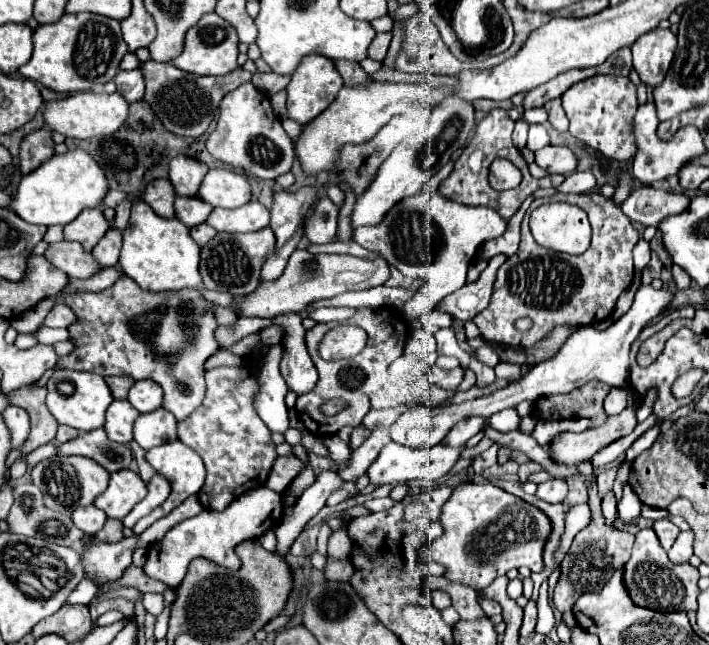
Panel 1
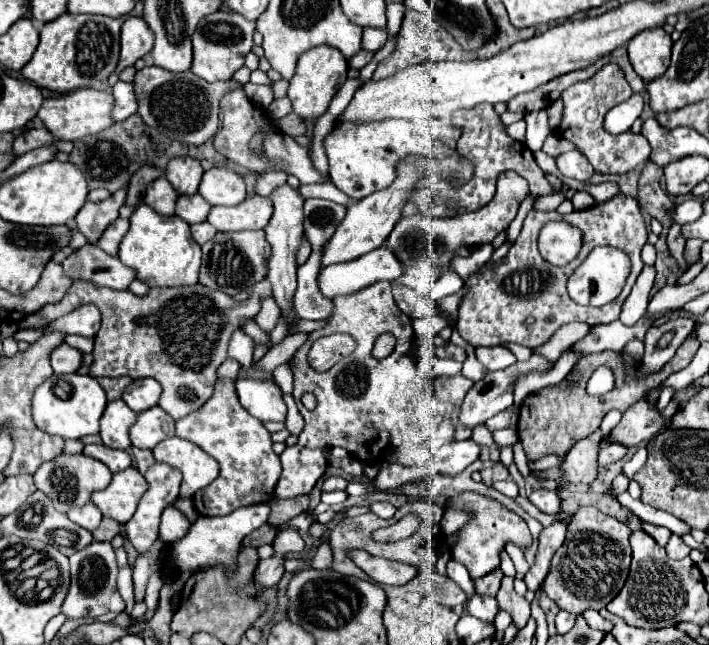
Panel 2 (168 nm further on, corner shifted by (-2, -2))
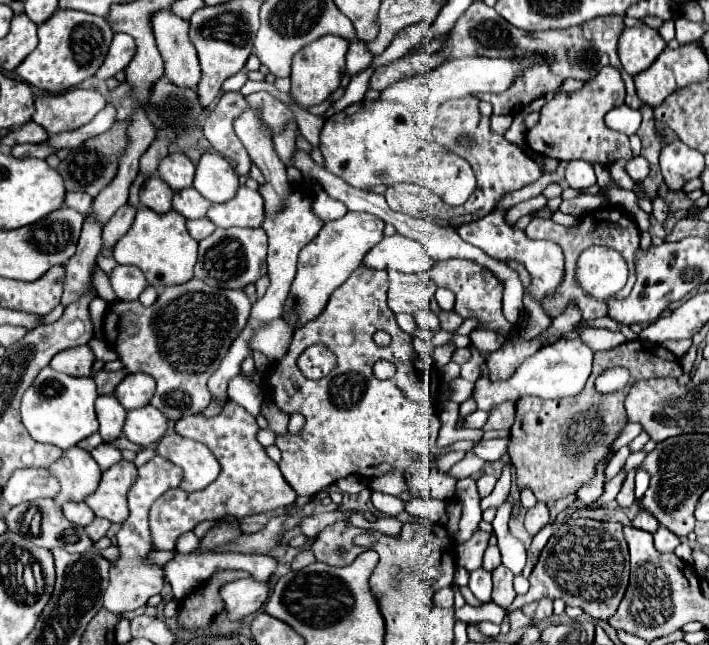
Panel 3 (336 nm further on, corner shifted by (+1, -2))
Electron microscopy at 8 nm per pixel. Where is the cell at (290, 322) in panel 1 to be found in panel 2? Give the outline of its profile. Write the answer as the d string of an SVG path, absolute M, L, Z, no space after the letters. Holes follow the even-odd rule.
M287 182L271 194L273 200L273 216L265 228L267 232L267 242L271 244L271 258L269 258L269 274L267 280L271 282L273 298L277 300L279 308L283 314L291 312L291 298L295 294L295 284L297 284L297 264L295 264L295 252L299 248L301 236L303 236L303 196L293 190Z

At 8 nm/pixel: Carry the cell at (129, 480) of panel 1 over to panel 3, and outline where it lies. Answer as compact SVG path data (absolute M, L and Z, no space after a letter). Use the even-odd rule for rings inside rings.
M122 460L120 464L114 464L108 468L108 472L102 474L102 482L96 492L86 496L86 504L94 510L98 518L106 518L110 522L124 522L128 518L128 506L126 496L132 488L132 482L136 482L138 468Z

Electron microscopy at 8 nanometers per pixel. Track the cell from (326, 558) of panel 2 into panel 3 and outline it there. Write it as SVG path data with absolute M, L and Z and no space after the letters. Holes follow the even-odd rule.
M304 548L304 550L294 558L294 562L292 562L292 570L302 570L302 568L314 564L314 560L316 560L314 552L312 552L310 548Z

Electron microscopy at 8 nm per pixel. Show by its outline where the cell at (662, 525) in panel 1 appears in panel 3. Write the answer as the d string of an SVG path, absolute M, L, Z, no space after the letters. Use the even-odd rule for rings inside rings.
M640 512L634 520L632 520L632 526L636 526L636 528L640 528L640 530L646 530L646 532L650 532L650 534L654 534L658 528L660 528L660 524L658 524L658 520L650 514L650 512Z

